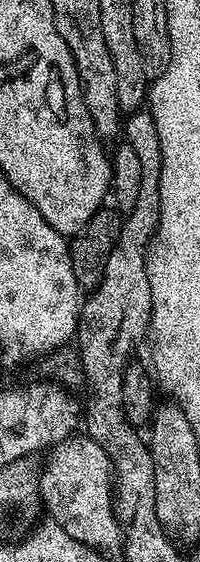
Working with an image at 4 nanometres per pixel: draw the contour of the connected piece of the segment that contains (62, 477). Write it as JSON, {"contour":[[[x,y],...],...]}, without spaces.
{"contour":[[[73,435],[60,440],[51,450],[50,457],[42,466],[39,491],[44,510],[62,522],[62,526],[77,538],[99,544],[103,541],[100,524],[91,519],[92,510],[103,501],[103,482],[108,480],[107,453],[88,435]]]}

